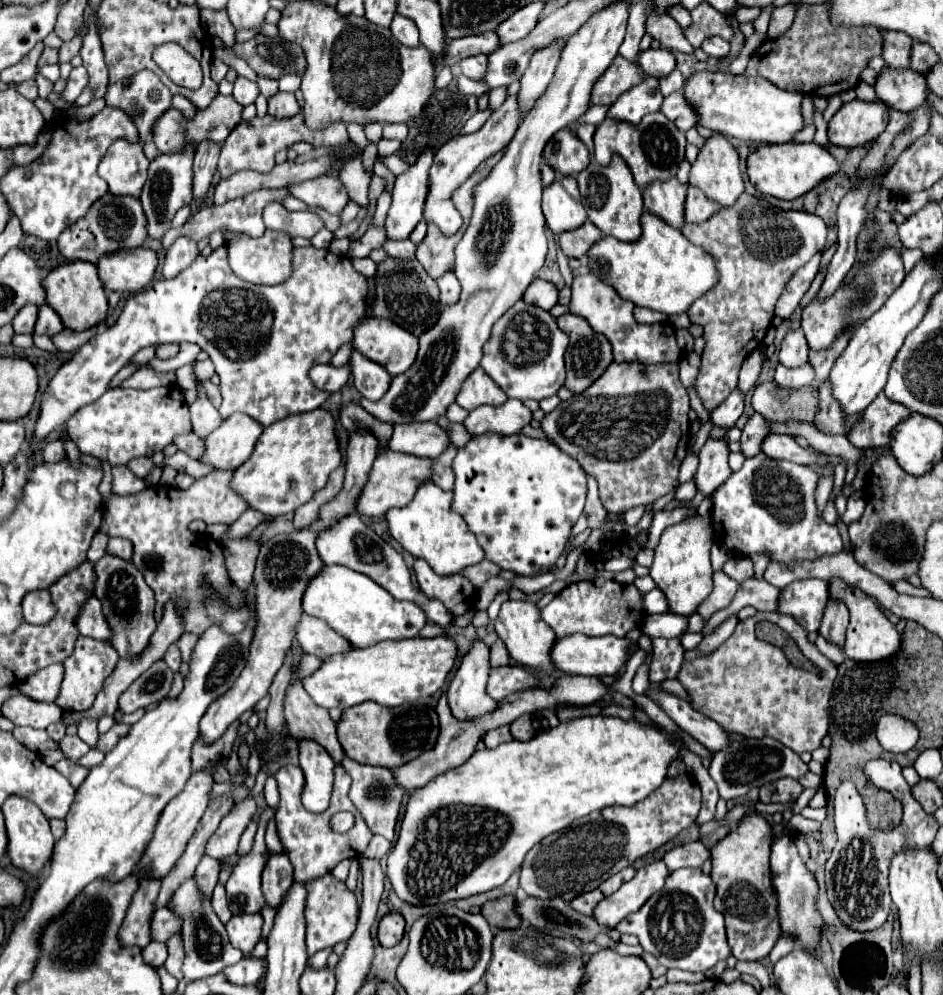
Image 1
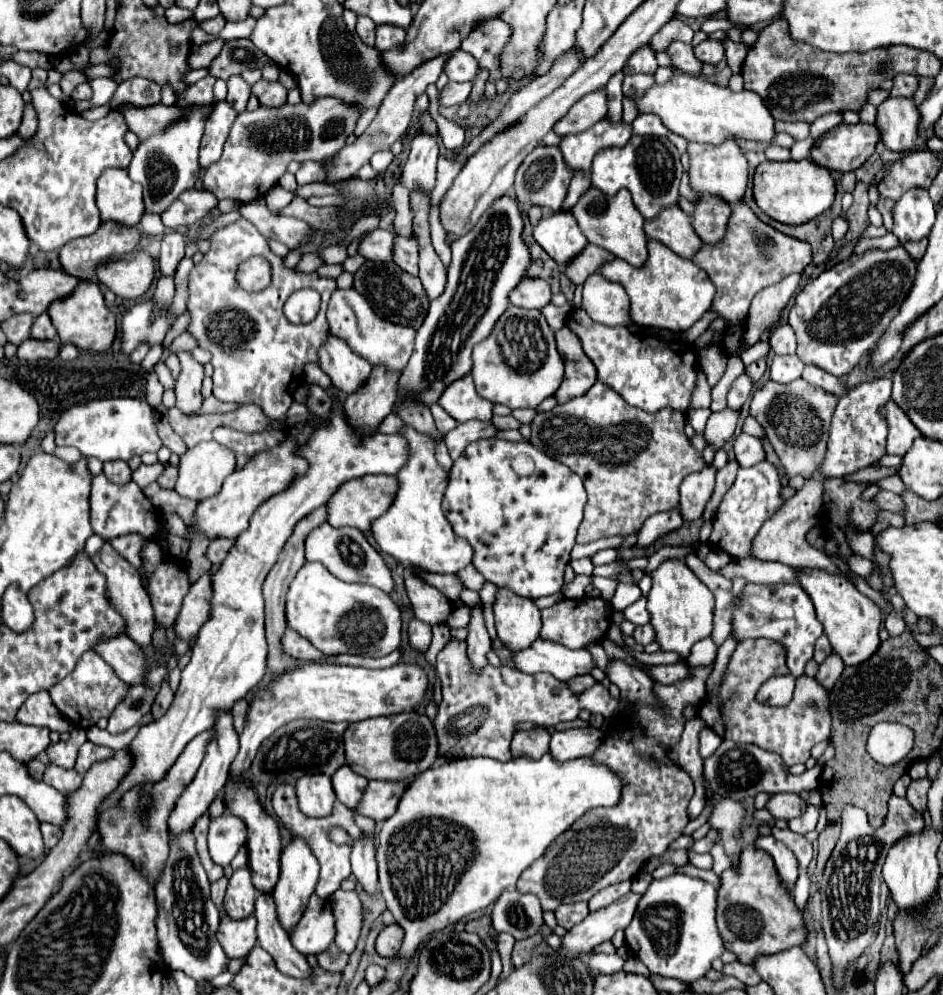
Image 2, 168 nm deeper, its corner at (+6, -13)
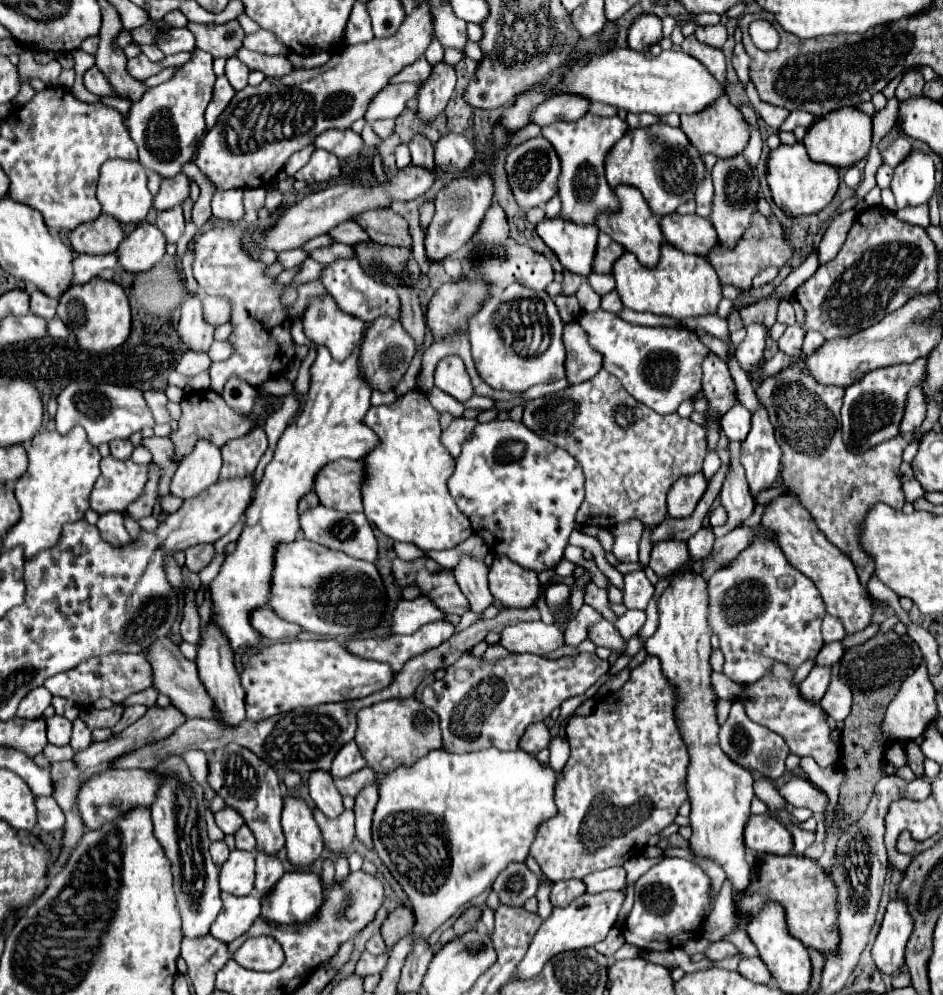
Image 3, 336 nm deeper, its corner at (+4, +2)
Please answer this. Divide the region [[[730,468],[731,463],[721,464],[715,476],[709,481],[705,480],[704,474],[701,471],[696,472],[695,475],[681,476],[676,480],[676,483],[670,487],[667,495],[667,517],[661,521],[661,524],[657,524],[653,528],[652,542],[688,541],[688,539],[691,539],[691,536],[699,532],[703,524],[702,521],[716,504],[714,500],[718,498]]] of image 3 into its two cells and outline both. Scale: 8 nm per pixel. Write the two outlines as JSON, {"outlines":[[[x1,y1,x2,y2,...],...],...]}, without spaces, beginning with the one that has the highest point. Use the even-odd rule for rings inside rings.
{"outlines":[[[731,463,721,464,715,476,707,481,707,490,704,491,702,499,699,500,692,515,683,519,672,519,670,516,667,516,661,521,661,524,655,525,652,533,652,542,688,541,688,539,691,539,691,536,699,532,703,524,702,521,716,504,714,500,718,498,730,468]],[[701,471,695,475,681,476,668,491,667,516,683,519,692,515,706,490,707,481]]]}

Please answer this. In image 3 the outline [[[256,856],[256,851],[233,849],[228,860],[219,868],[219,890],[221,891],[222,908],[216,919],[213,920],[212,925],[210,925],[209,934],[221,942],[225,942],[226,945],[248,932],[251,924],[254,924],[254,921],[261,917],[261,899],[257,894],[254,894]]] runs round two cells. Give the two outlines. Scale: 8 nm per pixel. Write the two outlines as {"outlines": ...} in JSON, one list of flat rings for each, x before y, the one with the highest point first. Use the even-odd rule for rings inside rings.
{"outlines":[[[233,849,221,865,219,890,233,896,248,896,254,893,256,851]],[[221,893,221,901,222,908,210,925,209,934,228,945,248,932,251,924,261,917,262,903,254,893,243,897]]]}

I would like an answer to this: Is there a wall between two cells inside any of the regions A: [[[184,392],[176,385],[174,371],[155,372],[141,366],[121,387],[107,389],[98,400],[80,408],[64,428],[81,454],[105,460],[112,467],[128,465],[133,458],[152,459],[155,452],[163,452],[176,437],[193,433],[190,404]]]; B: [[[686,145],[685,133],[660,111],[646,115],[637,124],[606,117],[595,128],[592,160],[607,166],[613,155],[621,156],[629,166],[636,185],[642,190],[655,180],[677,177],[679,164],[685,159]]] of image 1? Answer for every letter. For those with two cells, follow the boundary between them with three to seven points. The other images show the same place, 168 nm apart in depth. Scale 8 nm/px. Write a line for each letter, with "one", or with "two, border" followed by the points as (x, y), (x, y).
A: two, border (175, 383), (149, 389), (120, 387)
B: one

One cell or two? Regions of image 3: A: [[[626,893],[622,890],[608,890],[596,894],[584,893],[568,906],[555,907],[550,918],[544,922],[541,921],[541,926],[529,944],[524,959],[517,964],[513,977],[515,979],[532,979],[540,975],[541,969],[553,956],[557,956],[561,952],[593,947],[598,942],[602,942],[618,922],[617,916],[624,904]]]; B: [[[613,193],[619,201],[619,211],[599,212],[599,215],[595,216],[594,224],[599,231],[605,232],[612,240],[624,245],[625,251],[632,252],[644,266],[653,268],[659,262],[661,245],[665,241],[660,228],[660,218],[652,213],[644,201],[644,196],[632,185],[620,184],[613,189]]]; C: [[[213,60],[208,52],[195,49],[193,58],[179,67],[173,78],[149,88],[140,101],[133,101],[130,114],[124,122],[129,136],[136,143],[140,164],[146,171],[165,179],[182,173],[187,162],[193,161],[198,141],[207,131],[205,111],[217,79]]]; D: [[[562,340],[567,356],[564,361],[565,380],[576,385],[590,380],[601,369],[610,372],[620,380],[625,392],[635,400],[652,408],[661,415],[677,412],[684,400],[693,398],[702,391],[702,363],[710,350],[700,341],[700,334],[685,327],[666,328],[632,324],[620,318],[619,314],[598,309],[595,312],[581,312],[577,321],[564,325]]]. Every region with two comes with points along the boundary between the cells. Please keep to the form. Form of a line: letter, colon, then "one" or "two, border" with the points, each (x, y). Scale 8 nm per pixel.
A: one
B: one
C: one
D: two, border (577, 321), (587, 336), (589, 345), (601, 355), (603, 368)

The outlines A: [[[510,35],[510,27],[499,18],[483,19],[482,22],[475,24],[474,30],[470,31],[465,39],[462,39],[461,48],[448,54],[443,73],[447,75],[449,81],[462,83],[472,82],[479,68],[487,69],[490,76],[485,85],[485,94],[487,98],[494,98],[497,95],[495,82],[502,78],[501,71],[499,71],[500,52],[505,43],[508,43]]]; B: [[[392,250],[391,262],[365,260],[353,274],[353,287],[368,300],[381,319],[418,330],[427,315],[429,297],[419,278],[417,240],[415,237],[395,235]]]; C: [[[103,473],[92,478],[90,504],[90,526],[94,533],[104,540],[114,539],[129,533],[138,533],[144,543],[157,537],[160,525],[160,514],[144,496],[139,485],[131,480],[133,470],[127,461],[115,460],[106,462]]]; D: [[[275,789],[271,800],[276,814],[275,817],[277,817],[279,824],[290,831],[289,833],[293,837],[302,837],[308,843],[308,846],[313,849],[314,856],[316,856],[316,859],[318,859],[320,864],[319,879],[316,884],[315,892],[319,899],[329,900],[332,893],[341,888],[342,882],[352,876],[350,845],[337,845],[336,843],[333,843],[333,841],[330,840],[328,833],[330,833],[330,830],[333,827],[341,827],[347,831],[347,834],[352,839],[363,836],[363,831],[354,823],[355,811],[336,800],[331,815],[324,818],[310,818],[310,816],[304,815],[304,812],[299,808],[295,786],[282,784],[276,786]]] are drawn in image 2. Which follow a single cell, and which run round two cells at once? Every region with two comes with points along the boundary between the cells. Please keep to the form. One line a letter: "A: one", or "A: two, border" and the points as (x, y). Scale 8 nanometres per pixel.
A: two, border (460, 48), (468, 51), (477, 61), (479, 67)
B: two, border (391, 262), (405, 270), (418, 276)
C: two, border (103, 472), (110, 481), (118, 484), (128, 482), (130, 479)
D: one

